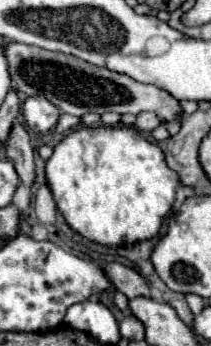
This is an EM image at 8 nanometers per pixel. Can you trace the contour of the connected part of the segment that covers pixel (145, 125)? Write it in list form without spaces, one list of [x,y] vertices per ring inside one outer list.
[[[139,113],[137,121],[135,121],[135,127],[145,133],[151,133],[159,125],[161,125],[161,119],[157,119],[157,115],[153,115],[153,113]]]

